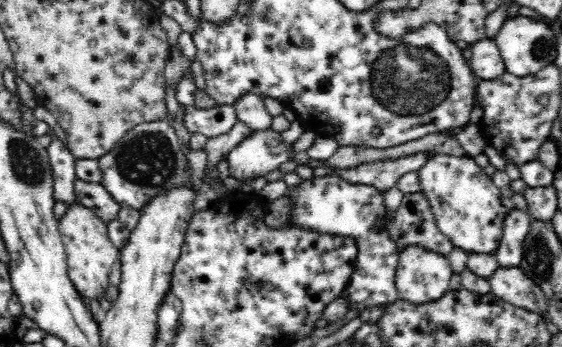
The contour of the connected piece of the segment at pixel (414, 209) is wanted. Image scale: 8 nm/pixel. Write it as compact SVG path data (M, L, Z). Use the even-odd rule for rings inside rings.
M424 192L405 193L401 206L395 210L394 218L389 224L389 233L398 243L402 251L408 244L419 244L442 255L450 254L455 246L452 241L440 232L430 202L426 199Z

